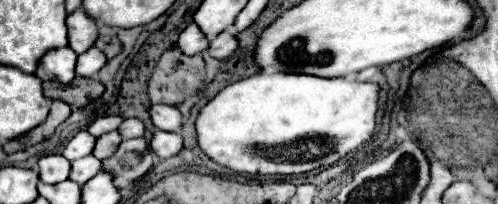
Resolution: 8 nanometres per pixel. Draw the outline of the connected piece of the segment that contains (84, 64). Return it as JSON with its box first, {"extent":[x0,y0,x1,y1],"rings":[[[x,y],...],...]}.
{"extent":[76,46,106,78],"rings":[[[92,46],[90,50],[86,50],[84,54],[78,56],[78,64],[76,64],[76,76],[82,76],[82,78],[94,78],[100,68],[106,64],[106,56],[96,48]]]}

